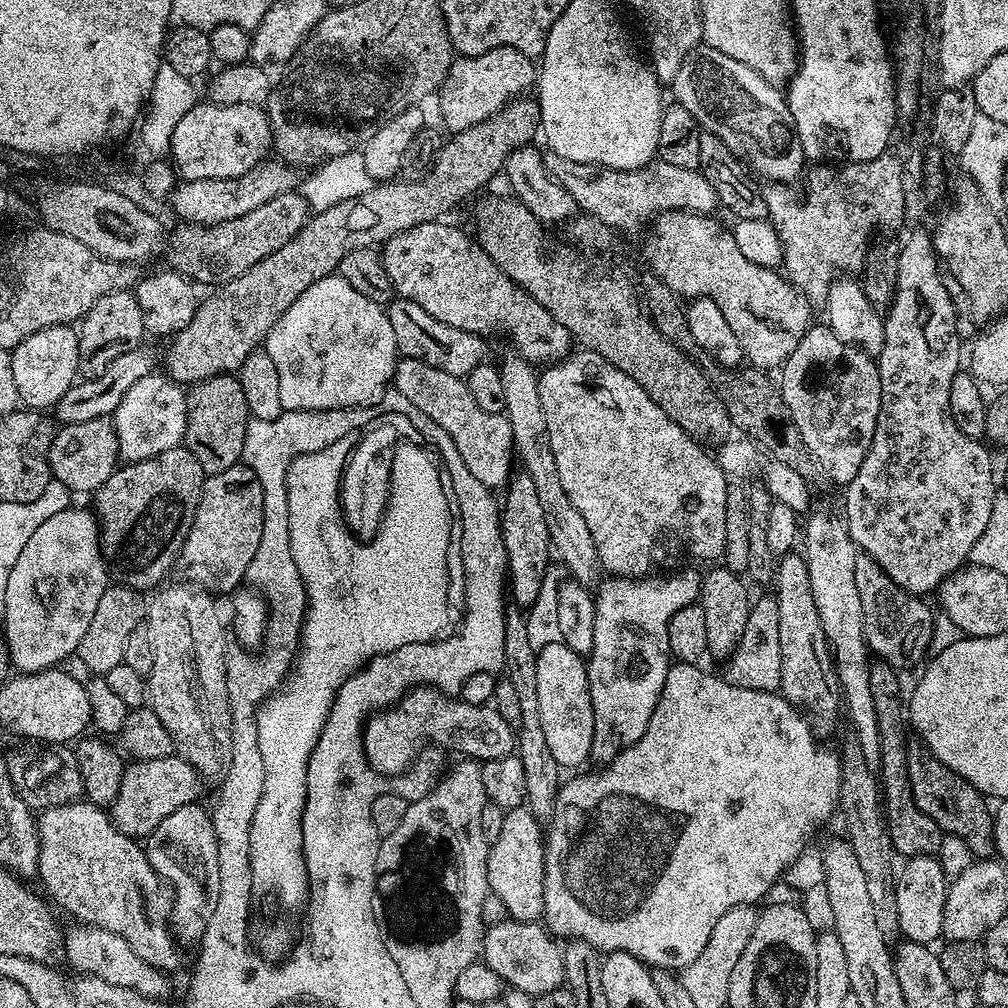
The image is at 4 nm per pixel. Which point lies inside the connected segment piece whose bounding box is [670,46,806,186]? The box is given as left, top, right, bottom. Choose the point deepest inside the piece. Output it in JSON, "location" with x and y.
{"location":[728,99]}

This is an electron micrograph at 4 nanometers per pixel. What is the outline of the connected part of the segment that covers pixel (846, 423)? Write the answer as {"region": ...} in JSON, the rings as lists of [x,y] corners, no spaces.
{"region":[[[827,326],[816,327],[809,327],[798,346],[794,346],[790,358],[779,369],[778,387],[794,425],[802,434],[802,442],[818,458],[823,475],[829,476],[839,486],[846,486],[854,474],[858,474],[858,466],[862,466],[874,438],[880,409],[880,371],[877,361],[869,353],[842,342],[842,338],[835,336]]]}

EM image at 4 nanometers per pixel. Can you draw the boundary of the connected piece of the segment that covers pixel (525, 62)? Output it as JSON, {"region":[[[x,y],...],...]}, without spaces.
{"region":[[[495,48],[481,56],[466,56],[453,59],[447,78],[438,89],[440,96],[440,116],[455,134],[478,122],[486,122],[498,114],[510,101],[533,87],[538,79],[538,68],[533,57],[522,54],[513,48]]]}

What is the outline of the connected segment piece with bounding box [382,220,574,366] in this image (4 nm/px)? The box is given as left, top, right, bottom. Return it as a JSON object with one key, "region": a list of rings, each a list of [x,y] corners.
{"region":[[[431,220],[430,222],[426,222],[422,226],[414,226],[414,230],[402,230],[402,234],[394,234],[394,238],[390,238],[388,241],[385,242],[382,246],[382,255],[384,258],[384,265],[386,266],[386,274],[390,278],[390,282],[392,283],[392,291],[395,293],[397,297],[401,300],[412,300],[414,301],[415,304],[418,306],[422,306],[422,310],[426,310],[426,314],[431,314],[433,318],[438,318],[438,322],[446,322],[446,326],[454,326],[458,330],[466,330],[467,332],[475,332],[477,336],[482,336],[485,338],[491,337],[490,334],[491,332],[505,332],[506,335],[509,336],[510,339],[512,339],[512,344],[517,353],[521,356],[525,356],[525,358],[533,364],[533,366],[551,366],[553,364],[557,364],[558,361],[560,360],[565,360],[567,356],[570,355],[570,353],[573,351],[574,348],[574,341],[570,333],[566,330],[566,326],[562,326],[562,322],[558,322],[554,317],[549,314],[548,311],[543,308],[543,306],[536,301],[532,296],[528,295],[527,292],[524,291],[523,288],[520,287],[519,284],[513,284],[511,278],[506,275],[506,273],[501,272],[500,268],[498,265],[493,264],[492,260],[490,257],[484,253],[483,247],[479,243],[476,243],[474,240],[473,242],[458,228],[455,228],[454,225],[452,224],[444,224],[448,222],[441,222],[440,220]]]}

